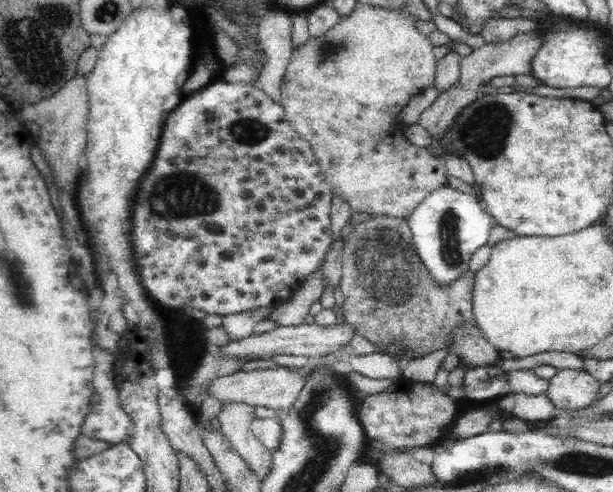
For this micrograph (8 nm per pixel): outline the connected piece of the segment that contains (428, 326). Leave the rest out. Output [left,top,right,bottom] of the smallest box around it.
[339,218,488,362]

